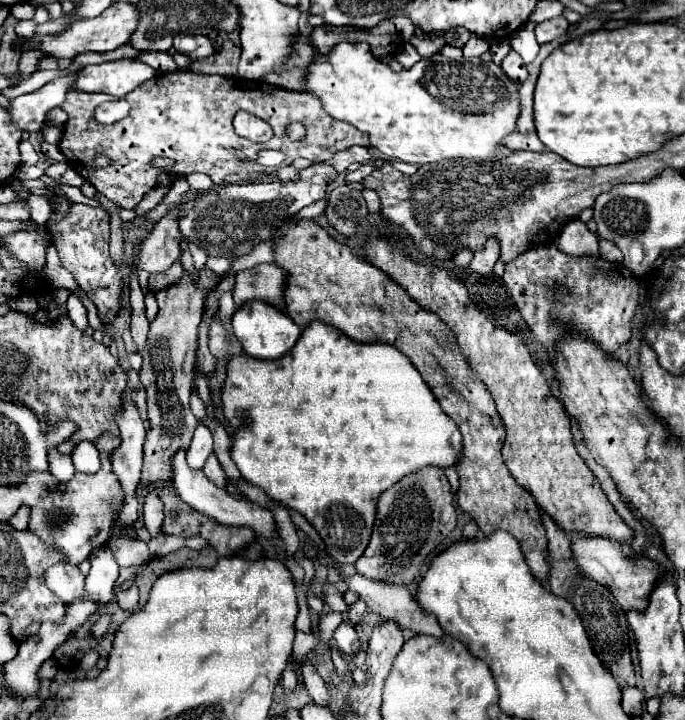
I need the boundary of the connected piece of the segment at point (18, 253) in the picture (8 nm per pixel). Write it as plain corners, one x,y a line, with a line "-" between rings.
13,232
3,236
1,244
13,258
25,262
31,268
41,268
45,264
45,248
49,240
41,238
35,232

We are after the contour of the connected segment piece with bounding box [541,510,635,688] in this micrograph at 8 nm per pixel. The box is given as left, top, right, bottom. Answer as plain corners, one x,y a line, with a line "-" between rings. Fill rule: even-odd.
541,510
541,522
543,522
543,528
549,538
549,554
551,554
549,590
553,594
569,600
577,608
597,658
613,674
613,678
619,682
619,686
621,688
635,686
635,670
633,670
633,662
631,662
631,654
629,654
629,624
627,624
623,608
617,604
617,600
613,598
613,594
605,586
583,578
575,570
575,562
571,562
569,536
557,526
557,522
545,510

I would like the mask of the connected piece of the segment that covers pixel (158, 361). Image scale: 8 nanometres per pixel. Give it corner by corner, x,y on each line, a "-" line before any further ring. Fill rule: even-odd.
201,268
197,270
197,280
193,280
189,272
183,272
183,278
177,284
171,284
169,288
155,292
159,312
149,328
141,368
141,382
147,392
149,414
149,430
143,446
143,476
161,476
161,470
167,470
167,460
171,458
171,454
189,448
193,432
199,424
199,420
193,416
189,408
189,398
193,392
197,332
205,296
217,286
217,282
219,274
215,274
209,268
-
183,364
189,364
189,374
183,370

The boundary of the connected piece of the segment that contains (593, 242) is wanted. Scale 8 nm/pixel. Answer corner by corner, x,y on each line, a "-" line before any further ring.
579,218
567,222
557,238
557,248
571,256
599,256
599,238

